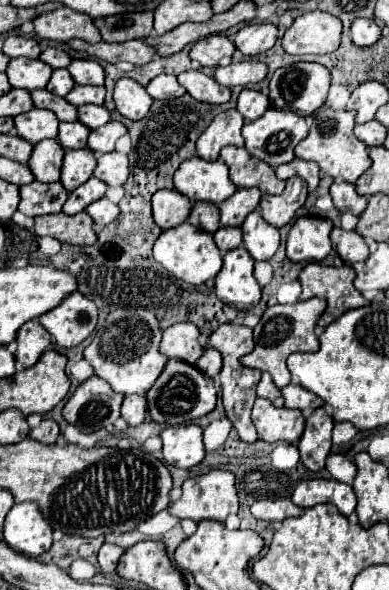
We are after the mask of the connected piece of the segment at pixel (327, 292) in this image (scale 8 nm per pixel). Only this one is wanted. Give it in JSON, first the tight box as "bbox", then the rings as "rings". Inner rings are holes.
{"bbox":[300,262,368,328],"rings":[[[310,262],[300,272],[302,296],[300,300],[308,300],[312,296],[326,298],[328,306],[318,320],[318,326],[326,328],[330,322],[340,318],[346,310],[362,308],[368,300],[354,288],[354,270],[350,266],[324,266],[318,262]]]}

